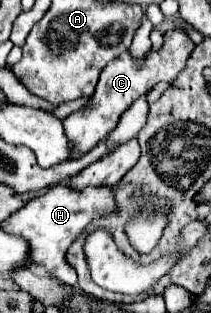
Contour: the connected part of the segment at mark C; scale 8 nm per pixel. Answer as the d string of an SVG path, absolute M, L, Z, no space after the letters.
M167 30L165 32L165 44L159 52L151 50L151 54L147 56L147 60L143 62L143 70L139 70L133 62L133 58L129 56L129 52L123 52L117 60L111 60L105 70L101 72L99 84L95 88L95 94L91 96L89 108L87 110L79 110L71 116L67 116L63 120L65 126L65 136L69 140L69 148L71 148L71 158L81 158L85 156L91 148L95 148L103 138L107 138L107 134L117 126L119 116L145 92L149 92L157 82L173 82L179 72L183 72L191 52L193 52L195 44L187 38L187 34L183 34L181 30Z

